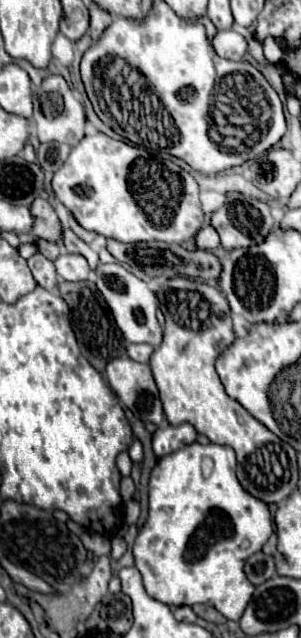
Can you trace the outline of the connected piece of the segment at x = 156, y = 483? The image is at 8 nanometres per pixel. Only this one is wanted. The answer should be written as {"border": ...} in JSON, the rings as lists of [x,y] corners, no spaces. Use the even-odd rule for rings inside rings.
{"border":[[[191,443],[159,459],[151,471],[149,517],[133,547],[135,567],[143,575],[147,593],[157,601],[175,607],[205,603],[213,605],[227,619],[239,621],[255,589],[243,573],[243,563],[263,547],[271,533],[273,519],[269,515],[269,507],[263,501],[247,495],[235,477],[235,451],[215,443]]]}

